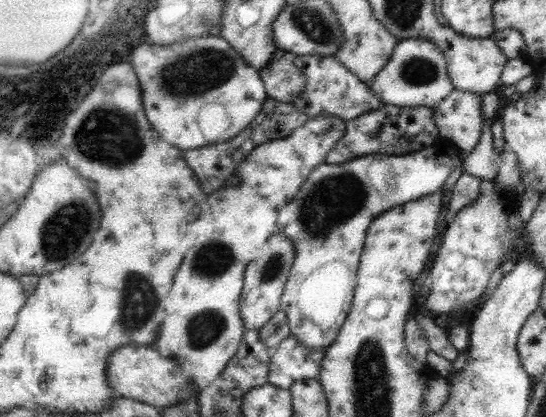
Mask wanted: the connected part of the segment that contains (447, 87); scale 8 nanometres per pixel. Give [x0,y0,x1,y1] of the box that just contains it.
[370,38,454,109]

